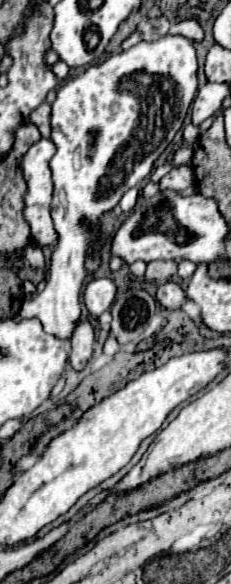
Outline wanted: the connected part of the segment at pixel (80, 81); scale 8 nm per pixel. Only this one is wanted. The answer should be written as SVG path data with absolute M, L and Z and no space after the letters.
M164 35L156 41L140 41L126 51L114 51L100 65L90 65L84 73L58 85L56 101L52 103L50 135L52 143L56 145L56 153L50 159L50 169L54 181L52 219L58 241L52 247L48 285L38 297L22 303L20 317L38 317L46 333L70 339L74 323L80 317L80 291L86 279L84 261L100 217L112 211L130 187L138 185L152 173L154 161L166 151L174 135L180 131L186 111L196 97L196 75L198 61L194 43L182 35Z

